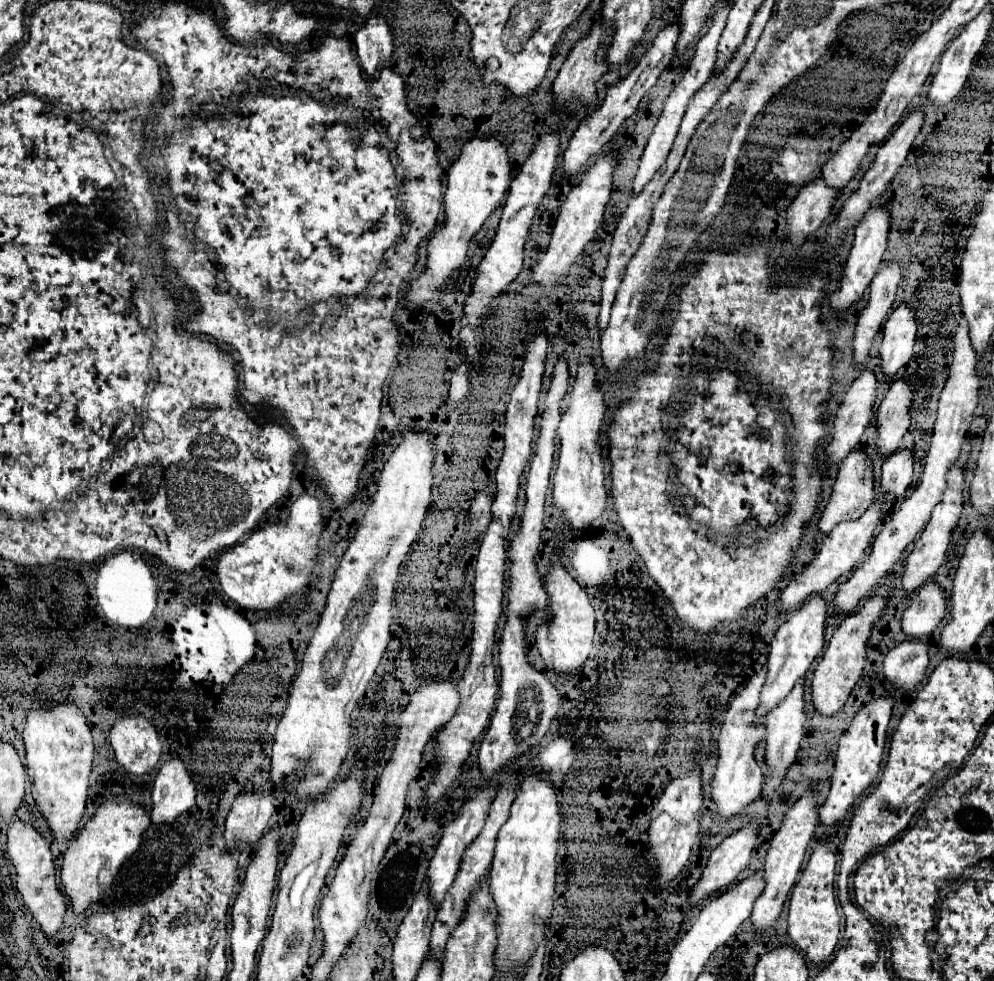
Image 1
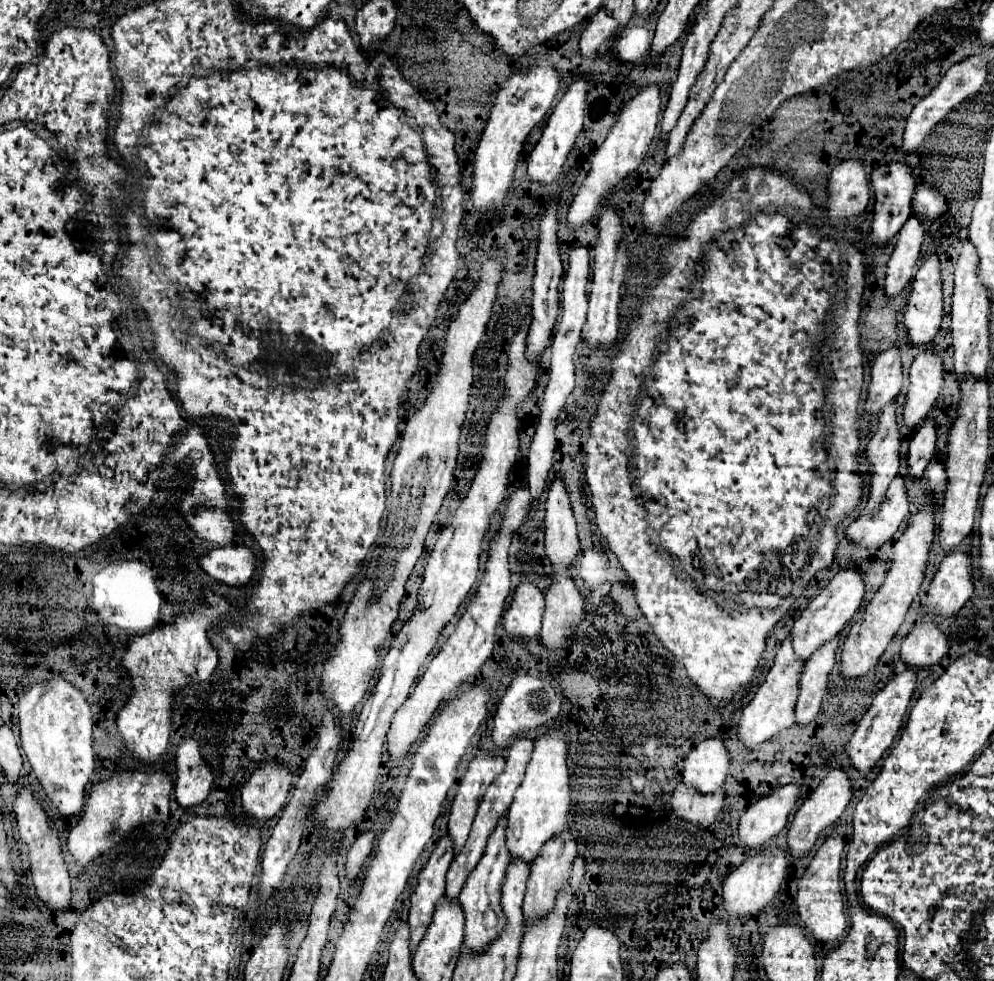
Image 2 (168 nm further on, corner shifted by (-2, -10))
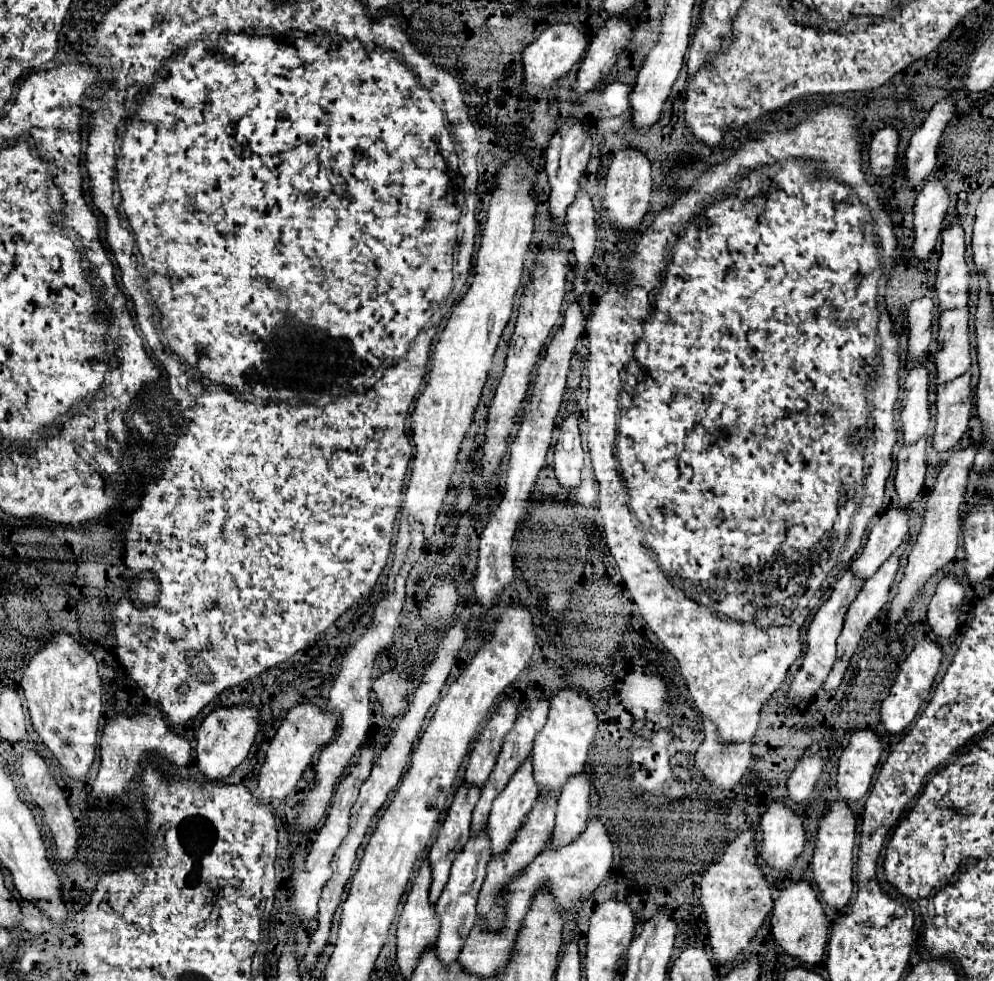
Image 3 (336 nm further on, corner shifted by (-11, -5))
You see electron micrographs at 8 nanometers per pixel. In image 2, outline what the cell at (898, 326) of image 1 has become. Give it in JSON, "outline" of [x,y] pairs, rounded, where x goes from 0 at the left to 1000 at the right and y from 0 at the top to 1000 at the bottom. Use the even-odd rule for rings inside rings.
{"outline":[[[937,259],[919,285],[914,312],[910,316],[914,353],[935,351],[945,338],[949,322],[949,285],[945,277],[945,263],[943,259]]]}

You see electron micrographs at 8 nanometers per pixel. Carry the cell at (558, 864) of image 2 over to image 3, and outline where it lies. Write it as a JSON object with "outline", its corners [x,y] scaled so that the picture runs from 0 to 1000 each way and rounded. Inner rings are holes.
{"outline":[[[590,790],[575,792],[561,814],[559,823],[559,843],[555,849],[555,863],[553,865],[563,865],[567,861],[573,861],[584,849],[588,849],[592,841],[592,810],[594,810],[594,796]]]}

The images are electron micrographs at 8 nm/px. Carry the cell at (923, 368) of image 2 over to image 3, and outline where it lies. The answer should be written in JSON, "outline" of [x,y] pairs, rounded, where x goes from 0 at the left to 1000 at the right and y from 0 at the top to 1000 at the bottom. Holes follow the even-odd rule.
{"outline":[[[974,315],[952,317],[944,327],[944,358],[942,392],[954,390],[976,376],[976,344],[974,344]]]}

